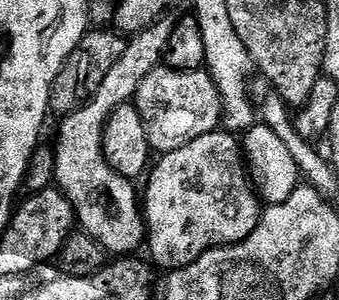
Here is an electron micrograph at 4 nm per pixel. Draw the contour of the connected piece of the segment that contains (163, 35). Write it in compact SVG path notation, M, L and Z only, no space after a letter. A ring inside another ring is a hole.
M163 16L157 18L148 29L133 35L127 41L124 56L120 56L120 60L112 64L108 76L104 76L104 84L100 84L93 98L76 112L61 119L62 127L58 130L54 152L54 181L57 189L74 205L77 225L110 256L130 254L141 246L143 249L147 241L146 219L140 205L139 191L138 194L134 191L135 183L120 176L108 164L102 150L102 131L106 129L106 121L110 119L112 112L127 105L137 95L140 84L144 84L146 77L159 69L175 25L175 19Z

